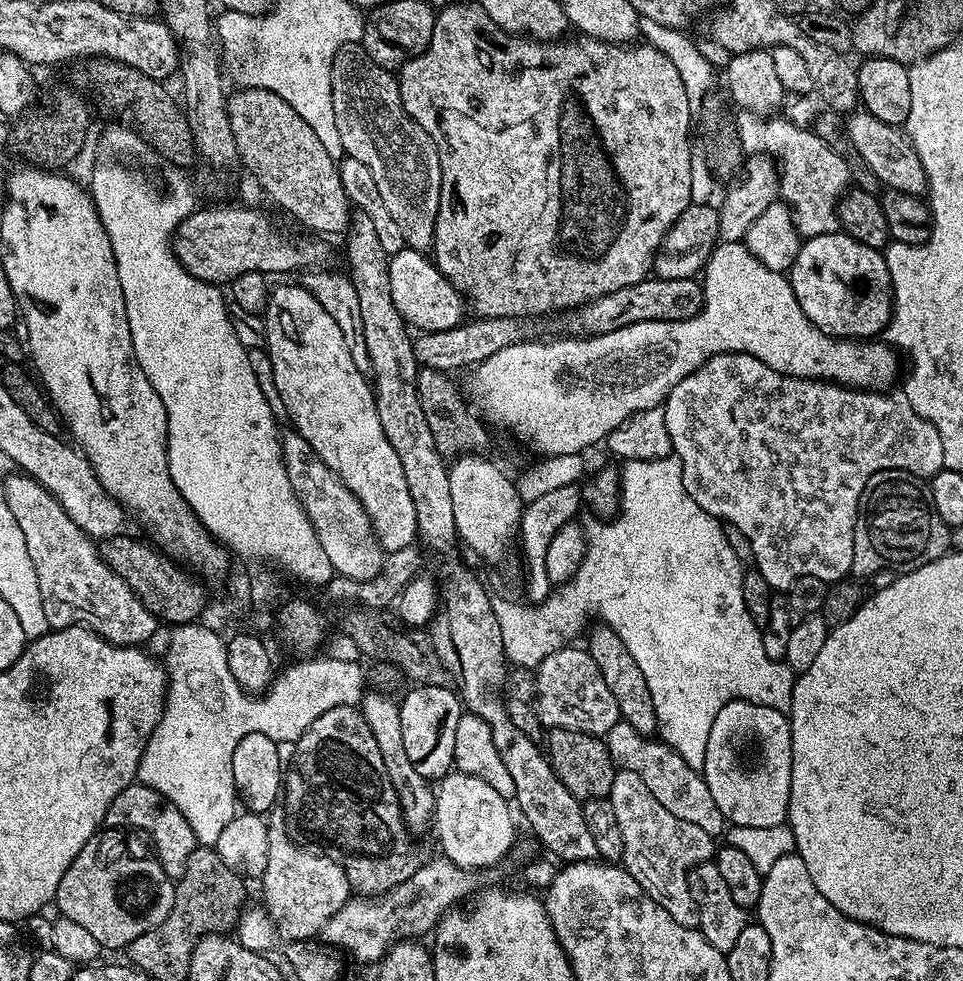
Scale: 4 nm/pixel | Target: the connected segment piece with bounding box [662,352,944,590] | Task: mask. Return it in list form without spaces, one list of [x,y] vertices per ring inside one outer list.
[[[723,352],[711,356],[701,368],[694,370],[694,374],[682,378],[682,382],[678,382],[674,390],[670,390],[662,407],[666,414],[666,430],[670,430],[673,453],[682,462],[682,486],[686,486],[686,494],[690,494],[690,498],[694,498],[694,502],[698,502],[698,506],[702,506],[706,514],[715,516],[725,525],[746,534],[755,558],[755,571],[760,572],[774,590],[786,590],[803,576],[822,578],[825,582],[840,582],[851,573],[854,562],[854,526],[862,490],[866,490],[866,482],[874,474],[909,472],[921,478],[930,478],[944,467],[942,438],[938,438],[938,430],[934,430],[934,426],[926,422],[926,418],[916,413],[903,391],[865,392],[862,388],[846,388],[843,384],[833,384],[826,380],[783,376],[770,370],[770,366],[758,362],[758,358],[741,352]]]

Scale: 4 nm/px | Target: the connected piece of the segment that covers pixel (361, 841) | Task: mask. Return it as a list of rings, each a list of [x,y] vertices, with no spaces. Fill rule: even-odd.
[[[334,706],[334,710],[326,710],[326,714],[322,714],[319,718],[314,718],[314,722],[310,722],[308,729],[295,741],[295,748],[296,753],[292,756],[292,769],[289,767],[286,775],[283,777],[282,804],[285,804],[283,807],[286,809],[287,815],[289,817],[296,816],[297,822],[302,827],[309,828],[314,835],[321,836],[322,839],[329,840],[332,844],[341,844],[342,847],[350,852],[357,852],[360,856],[380,856],[377,860],[370,861],[369,864],[364,860],[357,862],[356,876],[354,872],[355,891],[360,894],[383,894],[390,891],[394,886],[398,886],[398,882],[406,882],[406,878],[413,876],[418,867],[416,848],[412,845],[414,836],[404,824],[404,815],[400,809],[398,794],[394,794],[394,786],[390,782],[390,774],[386,774],[386,766],[382,763],[382,754],[378,750],[378,742],[374,742],[374,734],[370,734],[370,726],[366,726],[366,718],[360,712],[359,707]]]

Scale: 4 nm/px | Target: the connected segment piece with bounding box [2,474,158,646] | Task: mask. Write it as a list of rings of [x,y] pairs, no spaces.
[[[23,474],[9,475],[3,481],[2,494],[6,498],[6,506],[10,506],[10,514],[18,522],[22,534],[26,538],[26,550],[30,554],[30,562],[34,562],[34,574],[38,574],[38,590],[42,590],[42,610],[46,610],[46,622],[49,629],[57,628],[88,628],[97,632],[102,638],[106,638],[111,644],[123,644],[125,646],[144,646],[158,625],[157,618],[110,570],[106,562],[102,562],[99,547],[92,537],[79,528],[62,510],[62,506],[52,497],[48,491],[36,480]]]

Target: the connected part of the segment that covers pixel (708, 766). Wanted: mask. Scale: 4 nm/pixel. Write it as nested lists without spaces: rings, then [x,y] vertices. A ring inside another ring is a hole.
[[[733,704],[720,713],[720,719],[716,720],[715,728],[706,742],[706,762],[702,769],[702,775],[706,786],[710,786],[710,795],[722,810],[725,821],[732,826],[778,826],[788,819],[788,807],[790,806],[790,774],[792,773],[792,726],[789,717],[781,709],[771,704]]]

